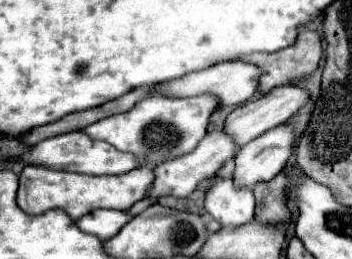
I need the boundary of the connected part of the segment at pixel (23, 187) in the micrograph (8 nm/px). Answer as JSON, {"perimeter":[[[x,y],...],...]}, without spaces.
{"perimeter":[[[25,166],[19,176],[19,192],[17,204],[27,214],[43,214],[53,208],[63,208],[69,212],[73,220],[97,210],[97,208],[115,208],[115,210],[129,210],[135,202],[143,200],[155,180],[153,168],[135,168],[121,176],[87,176],[77,172],[53,170],[45,166]]]}

